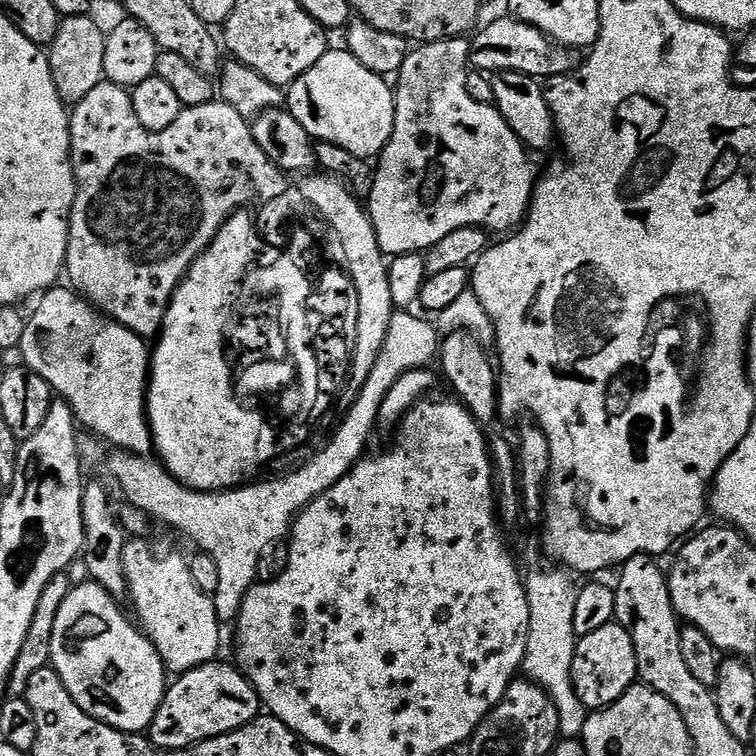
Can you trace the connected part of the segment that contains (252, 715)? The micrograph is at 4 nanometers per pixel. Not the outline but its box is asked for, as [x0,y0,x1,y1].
[146,663,262,752]

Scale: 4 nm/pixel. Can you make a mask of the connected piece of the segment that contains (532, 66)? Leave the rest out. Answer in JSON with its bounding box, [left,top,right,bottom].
[470,14,582,78]

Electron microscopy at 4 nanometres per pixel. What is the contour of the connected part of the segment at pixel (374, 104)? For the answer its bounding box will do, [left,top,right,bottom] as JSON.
[286,50,396,158]

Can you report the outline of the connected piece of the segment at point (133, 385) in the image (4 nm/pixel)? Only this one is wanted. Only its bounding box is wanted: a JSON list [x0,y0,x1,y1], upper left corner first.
[18,286,154,457]

